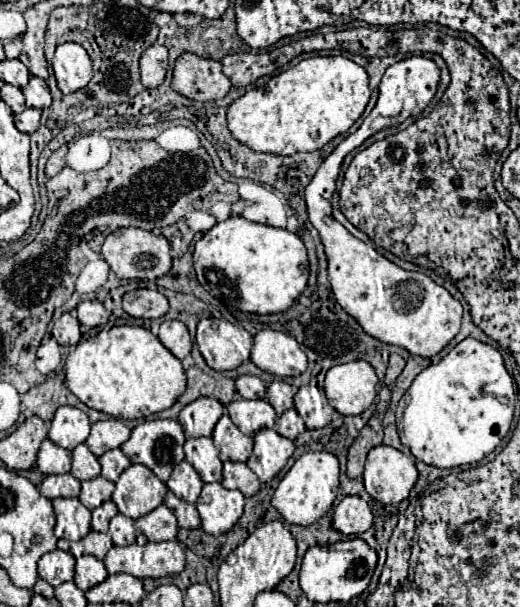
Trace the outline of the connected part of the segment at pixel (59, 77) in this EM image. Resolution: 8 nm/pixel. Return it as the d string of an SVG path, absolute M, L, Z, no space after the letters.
M78 43L58 45L56 55L52 59L52 67L58 87L64 95L86 87L92 79L92 61L86 49Z

